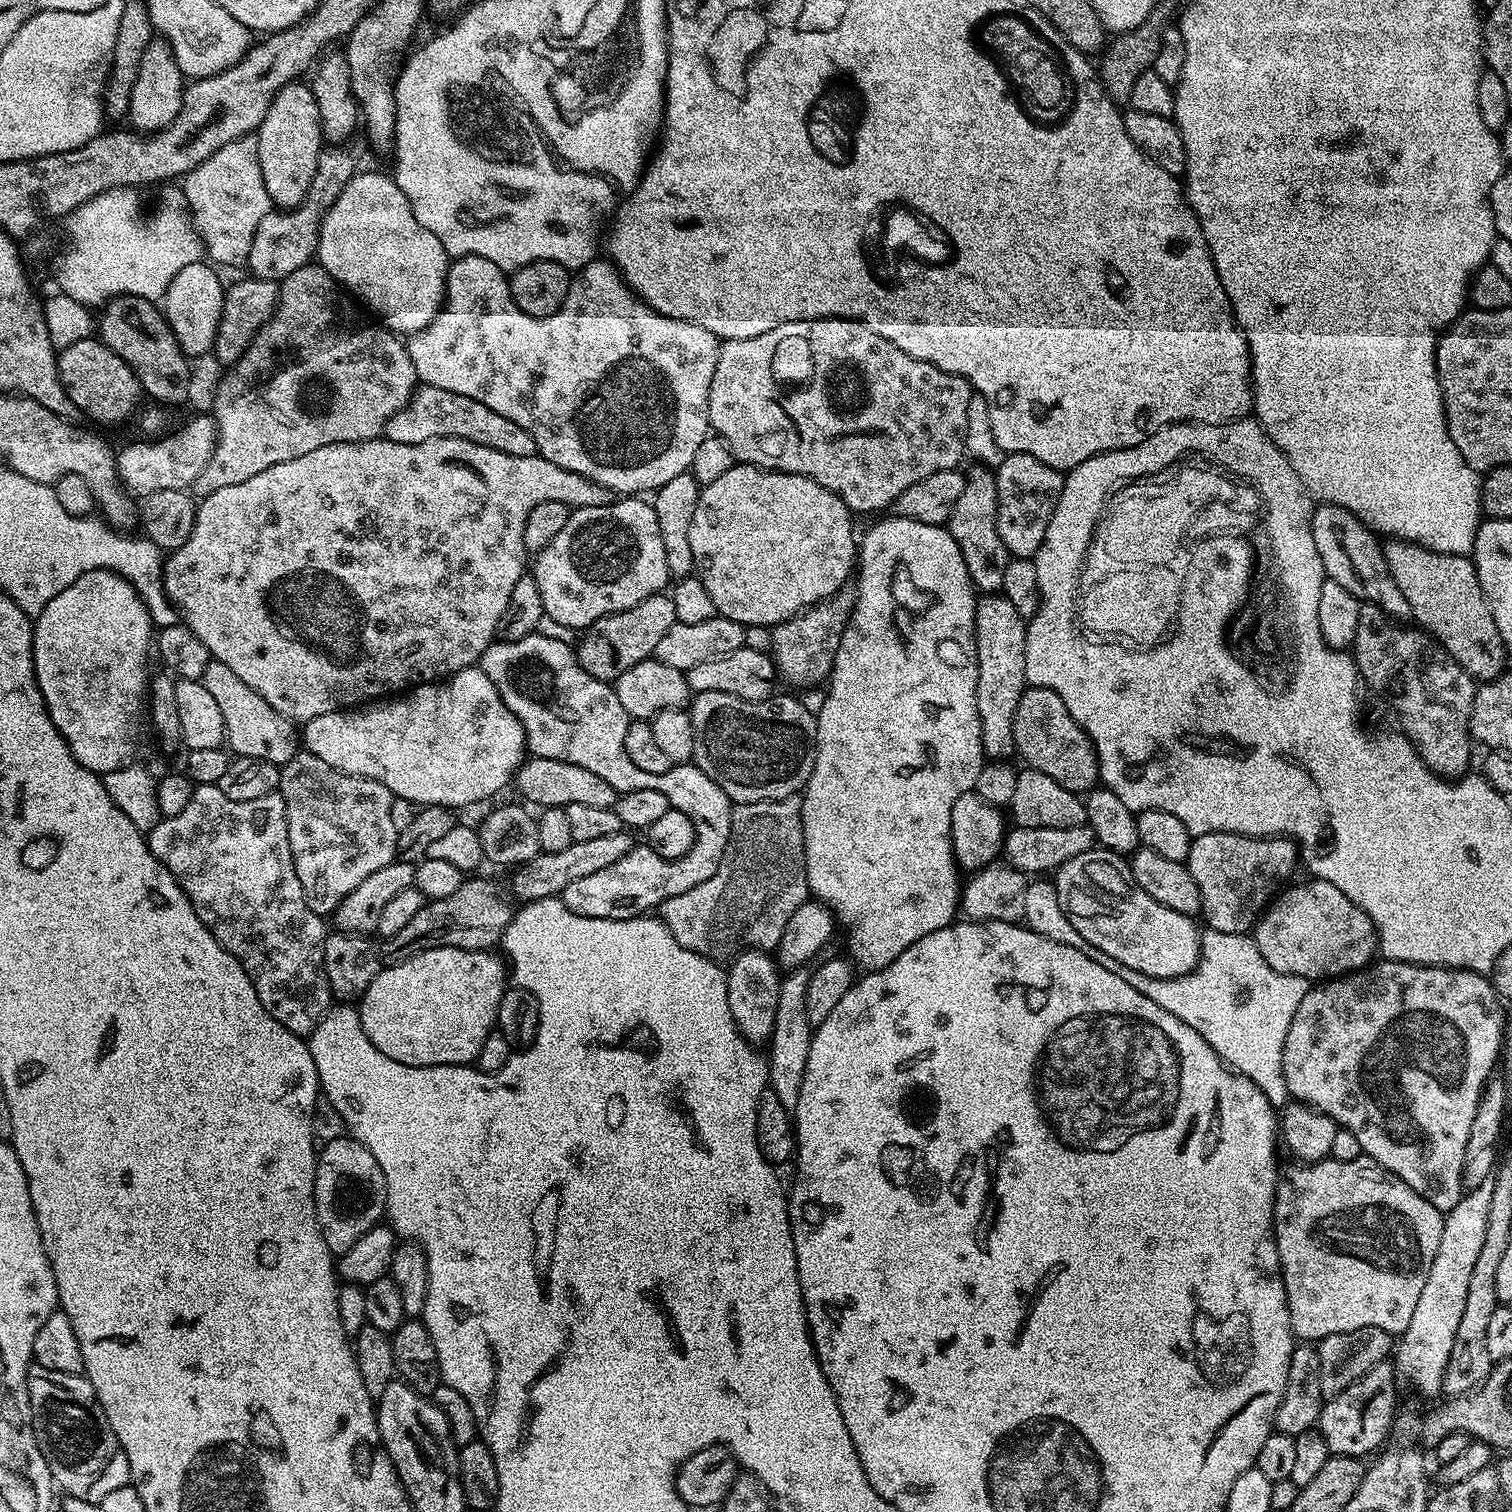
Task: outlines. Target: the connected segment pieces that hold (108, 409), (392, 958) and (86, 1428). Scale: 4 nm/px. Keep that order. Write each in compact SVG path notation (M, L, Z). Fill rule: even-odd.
M99 338L79 340L66 346L56 361L60 385L66 390L70 402L84 415L100 424L116 424L124 420L142 400L142 389L138 378L128 363L114 350L110 350Z
M476 878L465 879L464 884L458 886L458 890L454 890L454 894L449 894L447 898L425 902L422 910L418 910L418 914L414 914L414 918L410 918L410 922L406 922L406 926L402 926L402 930L398 930L398 934L387 937L383 941L384 948L382 944L383 963L385 965L397 964L422 950L434 950L435 948L457 948L458 950L474 950L475 952L495 949L495 944L497 947L503 941L506 926L512 921L514 904L506 892L506 897L504 897L503 890L494 881L472 879Z
M39 1366L28 1369L28 1389L30 1390L30 1410L32 1425L38 1446L50 1466L50 1474L61 1493L99 1504L106 1494L118 1490L118 1486L129 1483L132 1471L126 1458L126 1450L118 1442L114 1430L104 1413L104 1407L98 1402L94 1386L88 1377L81 1374L58 1374L58 1370L46 1370Z

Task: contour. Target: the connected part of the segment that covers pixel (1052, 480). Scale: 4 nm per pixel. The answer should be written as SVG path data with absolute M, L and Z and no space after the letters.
M1009 452L1000 467L995 469L995 474L998 534L1002 534L1002 542L1006 542L1009 557L1035 557L1036 551L1042 546L1042 538L1046 538L1046 526L1050 526L1050 518L1058 506L1065 473L1046 466L1046 462L1038 462L1038 458L1030 454Z

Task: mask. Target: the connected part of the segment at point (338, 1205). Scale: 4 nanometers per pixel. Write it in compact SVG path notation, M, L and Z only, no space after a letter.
M347 1135L336 1140L327 1141L319 1149L316 1157L316 1177L314 1178L314 1202L316 1203L316 1221L320 1224L320 1233L326 1246L333 1254L350 1250L354 1242L362 1237L372 1227L381 1223L386 1206L386 1178L382 1174L382 1166L374 1162L374 1154L366 1150L357 1140Z

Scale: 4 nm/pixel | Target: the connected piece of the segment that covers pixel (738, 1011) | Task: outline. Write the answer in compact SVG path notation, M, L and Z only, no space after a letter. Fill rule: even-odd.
M758 948L739 952L727 965L726 998L730 1002L730 1014L740 1033L754 1046L763 1045L772 1039L774 1018L778 1014L778 990L781 979L775 959Z

